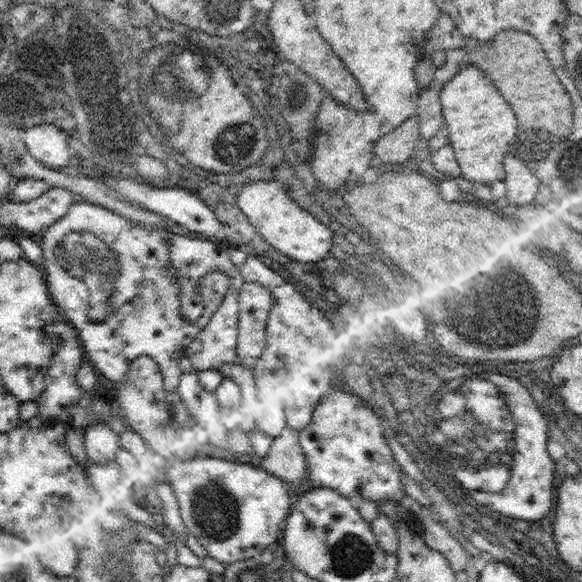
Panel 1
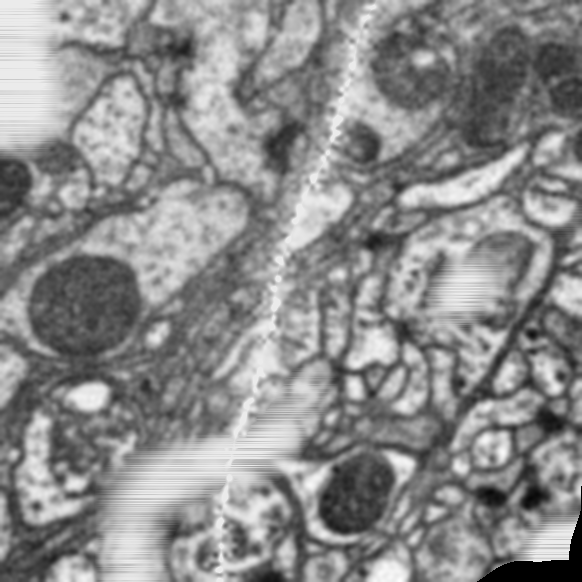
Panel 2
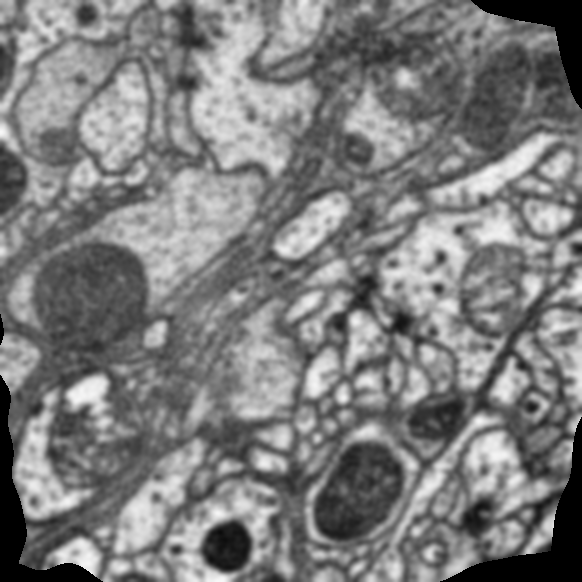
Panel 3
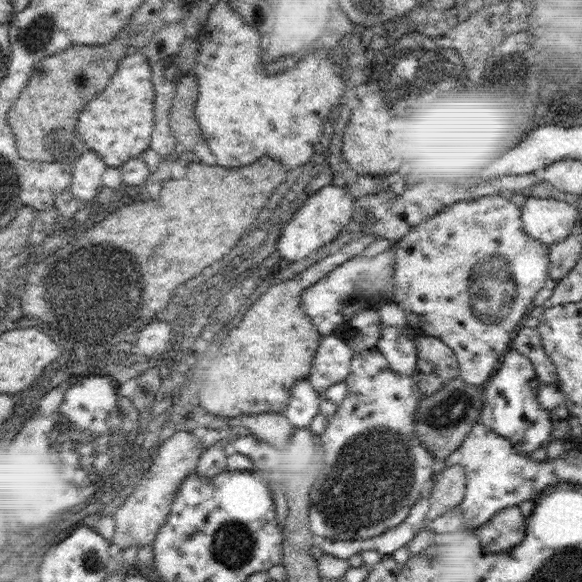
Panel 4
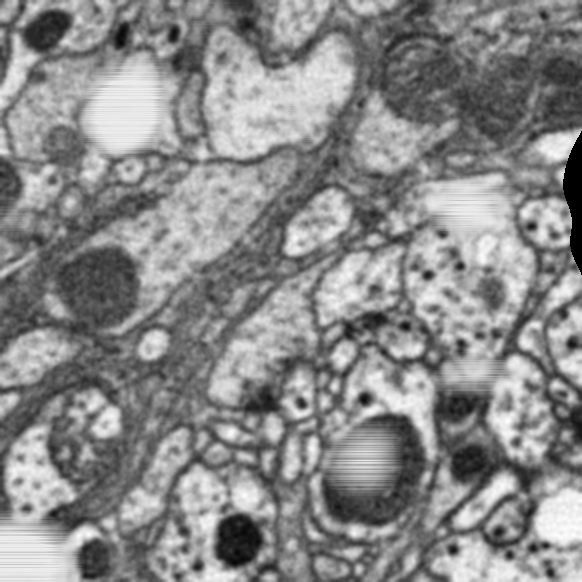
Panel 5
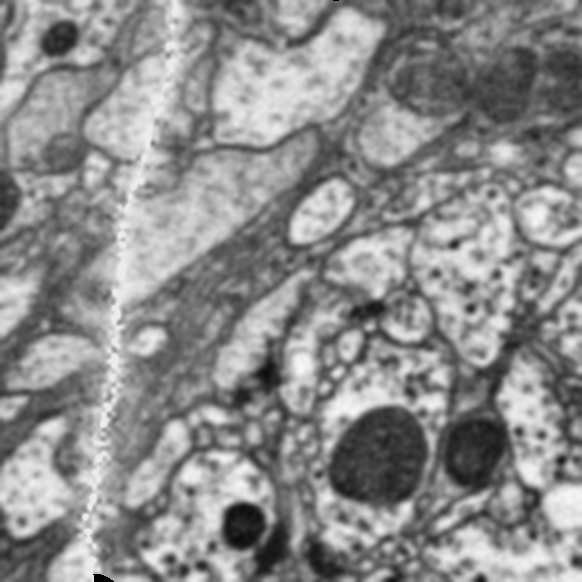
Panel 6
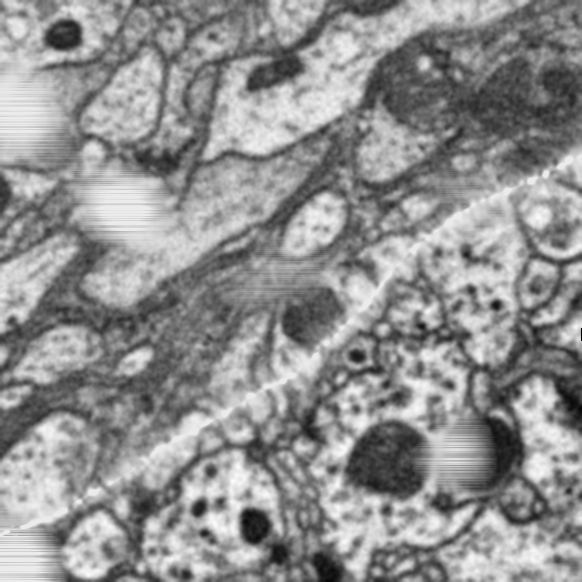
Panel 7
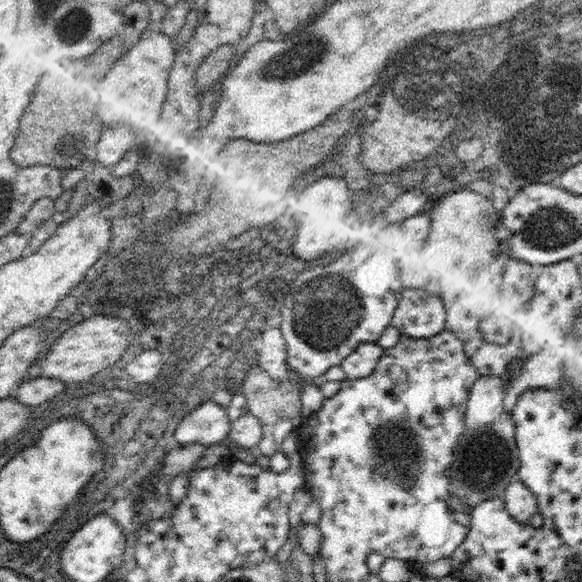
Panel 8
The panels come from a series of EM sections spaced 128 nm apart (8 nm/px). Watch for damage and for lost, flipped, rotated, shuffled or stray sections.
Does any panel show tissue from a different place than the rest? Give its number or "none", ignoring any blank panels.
none

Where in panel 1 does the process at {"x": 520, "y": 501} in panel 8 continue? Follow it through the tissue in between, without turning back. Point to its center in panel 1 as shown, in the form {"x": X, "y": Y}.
{"x": 57, "y": 555}

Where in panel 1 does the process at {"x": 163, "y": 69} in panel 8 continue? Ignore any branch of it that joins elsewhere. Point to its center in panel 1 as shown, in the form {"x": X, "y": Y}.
{"x": 480, "y": 124}

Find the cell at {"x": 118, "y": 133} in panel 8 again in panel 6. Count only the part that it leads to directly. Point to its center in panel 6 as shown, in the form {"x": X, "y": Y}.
{"x": 96, "y": 168}

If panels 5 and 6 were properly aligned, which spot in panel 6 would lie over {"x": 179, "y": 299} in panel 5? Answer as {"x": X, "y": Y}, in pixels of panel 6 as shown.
{"x": 180, "y": 290}

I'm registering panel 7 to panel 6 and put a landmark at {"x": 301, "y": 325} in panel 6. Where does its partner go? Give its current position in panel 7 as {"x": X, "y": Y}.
{"x": 293, "y": 340}

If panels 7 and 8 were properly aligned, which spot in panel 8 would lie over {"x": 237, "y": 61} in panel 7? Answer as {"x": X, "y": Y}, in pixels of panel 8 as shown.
{"x": 238, "y": 52}

